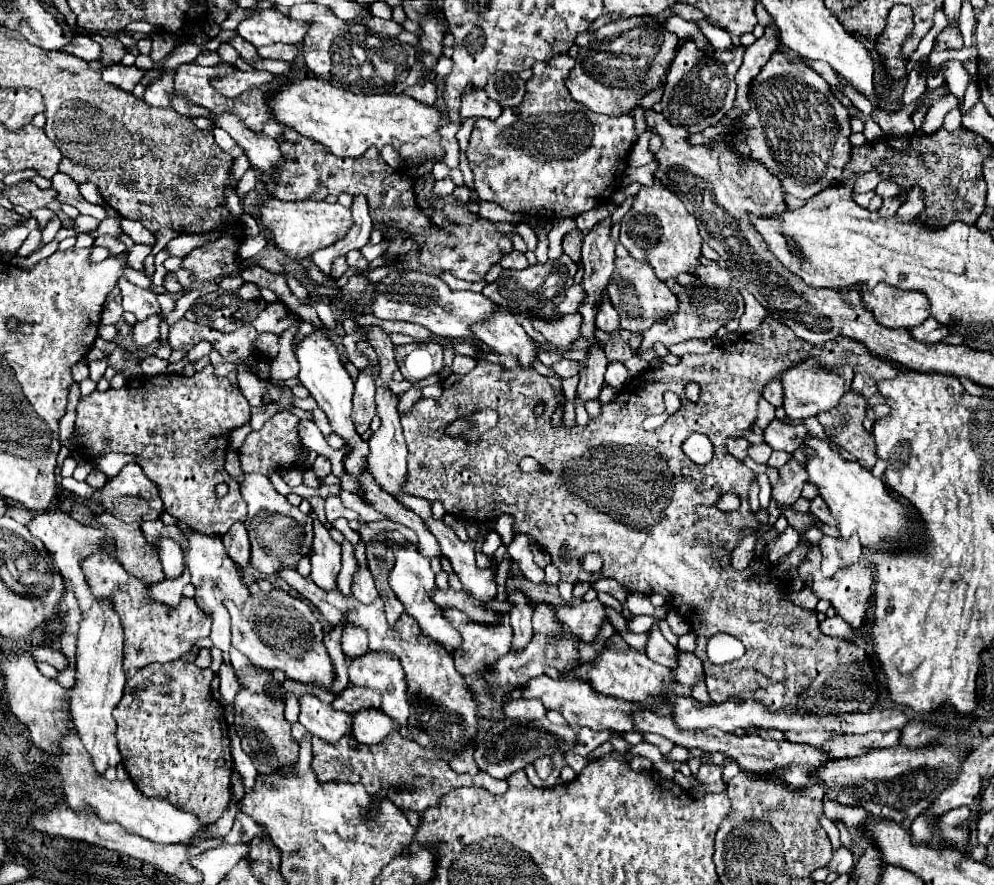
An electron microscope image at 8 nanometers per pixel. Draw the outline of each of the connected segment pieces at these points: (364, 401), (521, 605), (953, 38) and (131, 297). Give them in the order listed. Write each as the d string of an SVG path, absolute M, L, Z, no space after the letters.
M372 363L372 369L360 371L360 377L356 381L356 391L354 391L354 409L352 409L352 421L356 425L356 431L364 435L370 429L370 421L376 415L376 405L374 405L374 381L372 381L372 371L380 371L378 365Z
M514 591L508 599L514 603L514 609L510 611L510 627L514 631L510 653L522 653L534 633L532 631L532 609L530 609L528 597L518 591Z
M948 25L942 33L938 33L934 49L942 51L942 49L960 49L960 47L962 47L962 37L960 37L958 27Z
M122 277L122 281L118 283L120 291L122 291L122 307L124 311L130 311L136 315L138 321L146 321L152 315L160 313L160 305L158 299L152 291L148 289L140 289L136 285L132 285L128 279Z

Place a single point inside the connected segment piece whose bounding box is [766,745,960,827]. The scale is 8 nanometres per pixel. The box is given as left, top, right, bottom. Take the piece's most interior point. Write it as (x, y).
(897, 783)

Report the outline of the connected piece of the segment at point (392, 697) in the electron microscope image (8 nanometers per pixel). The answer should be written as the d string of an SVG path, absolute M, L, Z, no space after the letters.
M374 651L356 657L348 667L348 681L352 685L380 689L382 713L394 719L400 727L406 727L406 719L410 715L410 697L398 657L392 653Z

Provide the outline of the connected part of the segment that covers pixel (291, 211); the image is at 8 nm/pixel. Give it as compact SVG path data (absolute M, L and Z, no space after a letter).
M266 199L260 203L260 209L256 213L256 219L260 221L262 229L268 231L270 243L284 251L292 261L300 263L306 255L312 255L318 249L324 249L338 239L342 239L350 227L352 227L352 215L350 209L342 207L340 203L326 203L326 201L278 201L278 199Z

